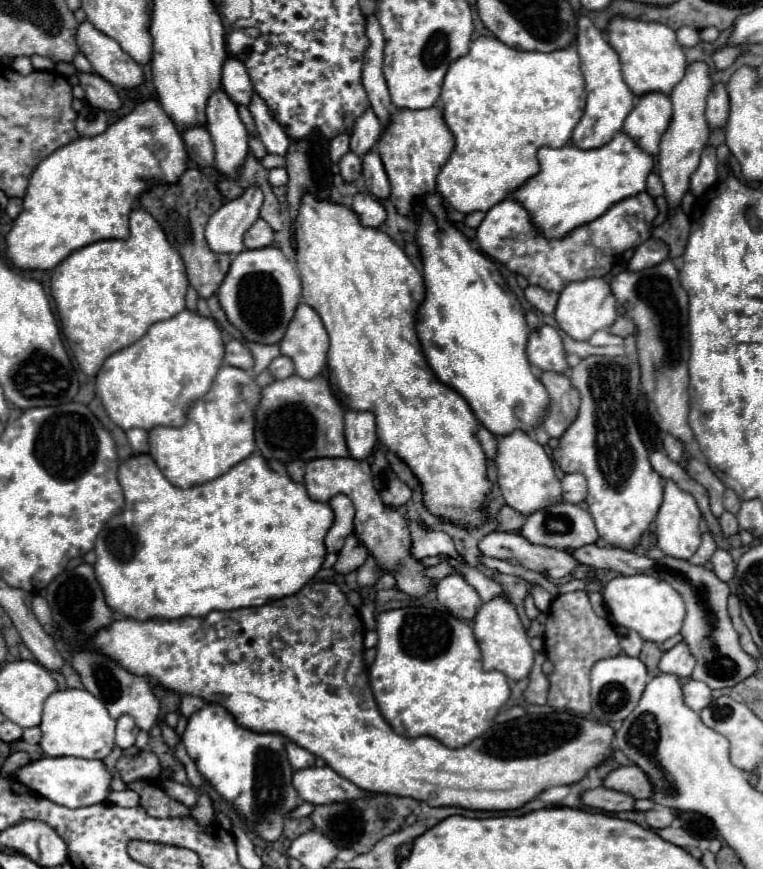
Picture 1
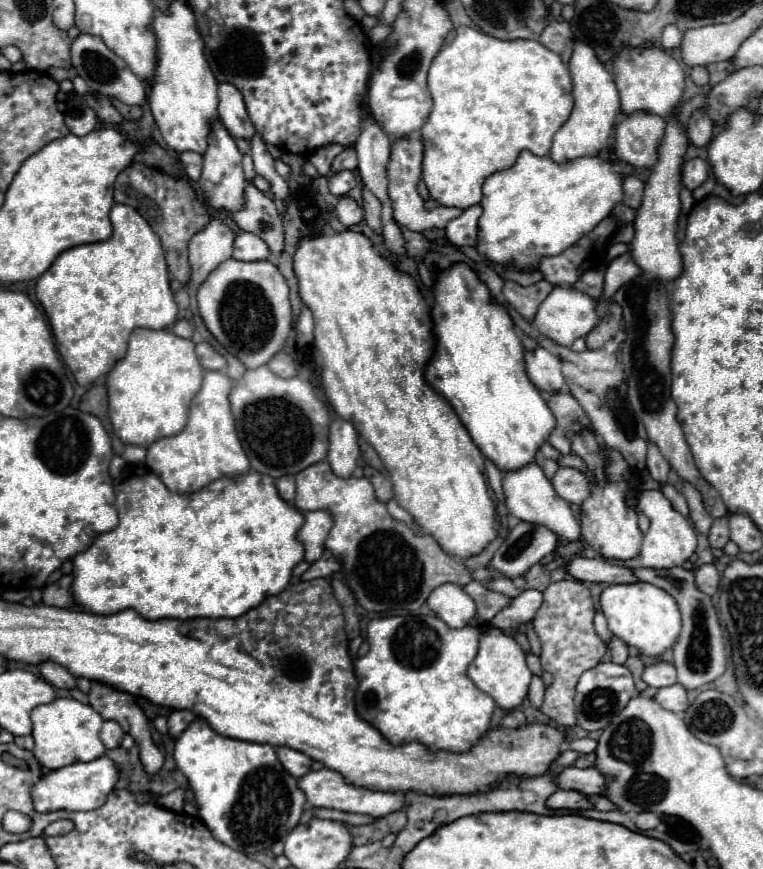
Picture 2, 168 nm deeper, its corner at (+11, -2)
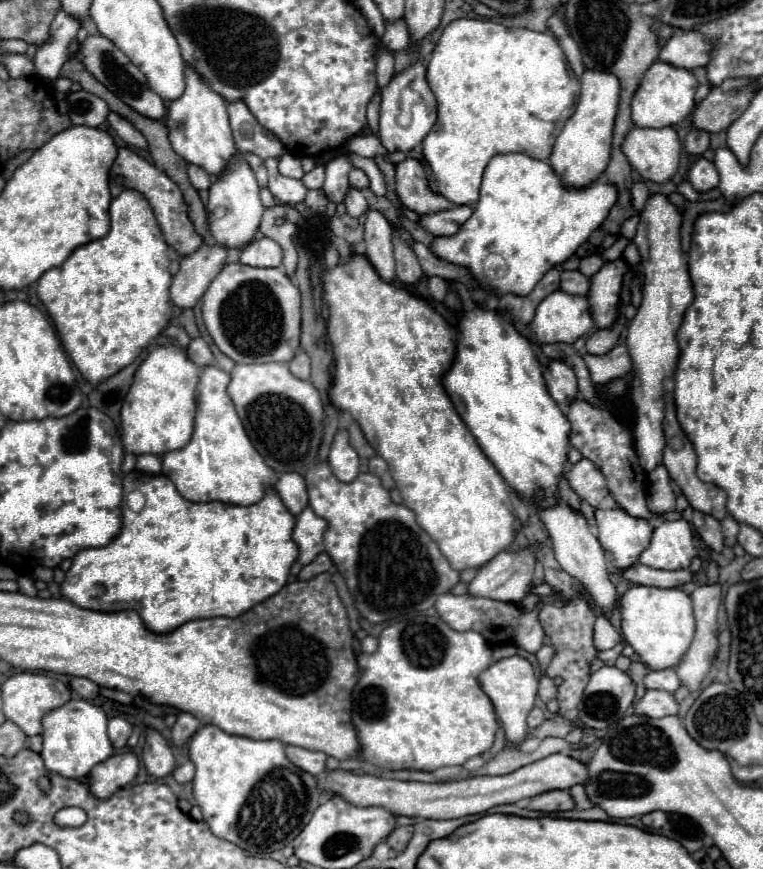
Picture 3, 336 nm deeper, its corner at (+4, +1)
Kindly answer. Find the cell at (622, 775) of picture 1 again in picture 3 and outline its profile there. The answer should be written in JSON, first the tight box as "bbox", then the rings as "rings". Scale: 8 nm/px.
{"bbox":[318,753,586,819],"rings":[[[556,753],[514,773],[502,777],[470,777],[450,783],[416,783],[416,781],[396,781],[382,779],[374,775],[358,775],[352,771],[330,771],[324,779],[318,779],[318,789],[340,795],[356,807],[382,807],[392,815],[424,817],[424,819],[456,819],[464,815],[480,815],[502,803],[518,803],[526,797],[554,791],[570,789],[574,785],[586,785],[586,765],[570,757],[568,753]]]}

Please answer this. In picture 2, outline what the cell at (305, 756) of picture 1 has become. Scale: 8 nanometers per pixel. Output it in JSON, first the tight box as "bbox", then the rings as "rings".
{"bbox":[277,748,313,778],"rings":[[[277,748],[277,756],[279,756],[281,764],[285,766],[285,770],[295,778],[301,778],[307,772],[311,772],[313,760],[303,752],[297,752],[293,748]]]}

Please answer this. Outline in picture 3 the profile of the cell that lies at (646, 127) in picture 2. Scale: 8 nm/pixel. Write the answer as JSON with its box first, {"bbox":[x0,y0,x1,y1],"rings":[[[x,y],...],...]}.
{"bbox":[622,127,680,183],"rings":[[[632,127],[622,143],[630,165],[654,183],[672,179],[680,161],[680,139],[674,127]]]}

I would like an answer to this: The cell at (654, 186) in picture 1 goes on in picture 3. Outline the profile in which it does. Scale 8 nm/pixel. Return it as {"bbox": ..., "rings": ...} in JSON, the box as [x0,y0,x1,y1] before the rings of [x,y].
{"bbox":[632,181,650,211],"rings":[[[638,181],[638,183],[632,185],[632,205],[634,205],[636,211],[642,211],[644,209],[644,203],[646,203],[648,195],[650,195],[648,193],[648,187],[642,181]]]}

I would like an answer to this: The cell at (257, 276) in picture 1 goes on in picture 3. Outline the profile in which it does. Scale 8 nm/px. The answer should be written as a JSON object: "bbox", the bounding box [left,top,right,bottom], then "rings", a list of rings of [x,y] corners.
{"bbox":[202,265,300,363],"rings":[[[226,265],[202,295],[202,317],[218,349],[236,363],[286,363],[300,351],[300,291],[278,267]]]}

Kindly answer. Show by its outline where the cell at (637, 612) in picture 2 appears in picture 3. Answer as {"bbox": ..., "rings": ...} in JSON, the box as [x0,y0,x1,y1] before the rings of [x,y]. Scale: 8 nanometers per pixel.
{"bbox":[620,587,694,669],"rings":[[[630,587],[620,599],[622,635],[628,645],[642,657],[650,669],[668,669],[688,651],[694,637],[694,613],[692,599],[682,589],[660,589],[660,587]]]}

